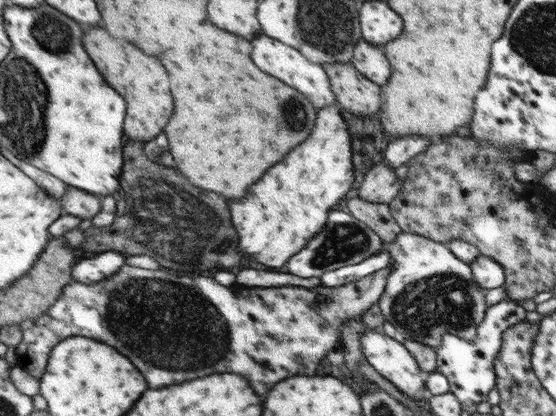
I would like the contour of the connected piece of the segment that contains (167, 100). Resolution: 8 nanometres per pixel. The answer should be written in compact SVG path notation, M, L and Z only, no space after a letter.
M90 29L84 37L84 45L88 45L88 53L92 53L96 65L104 69L104 77L108 77L108 83L116 85L116 89L120 89L120 93L128 97L126 133L132 139L142 141L160 135L174 113L174 97L170 91L170 75L166 67L156 57L148 57L134 43L112 37L106 29Z

